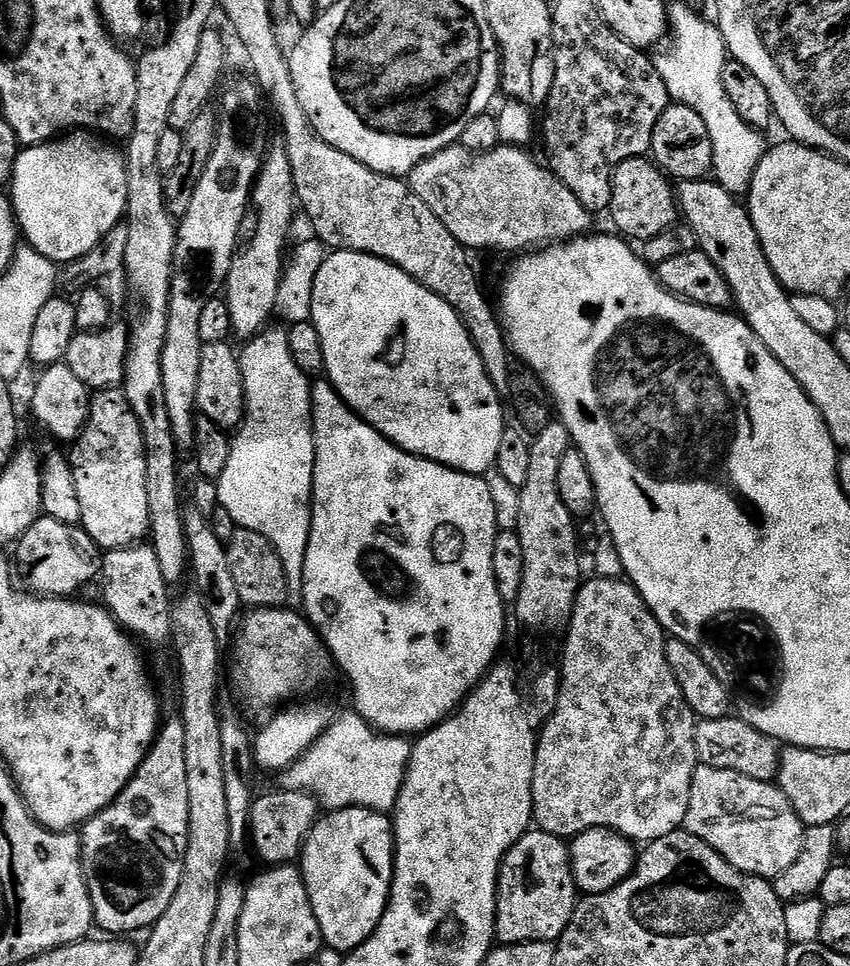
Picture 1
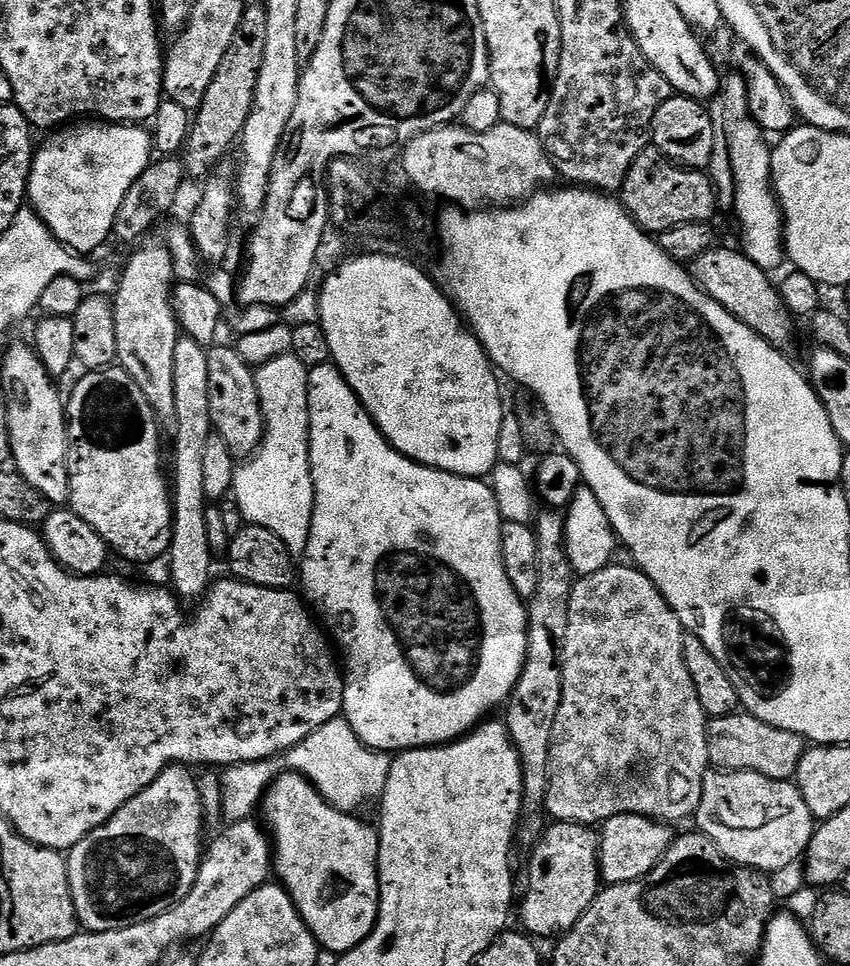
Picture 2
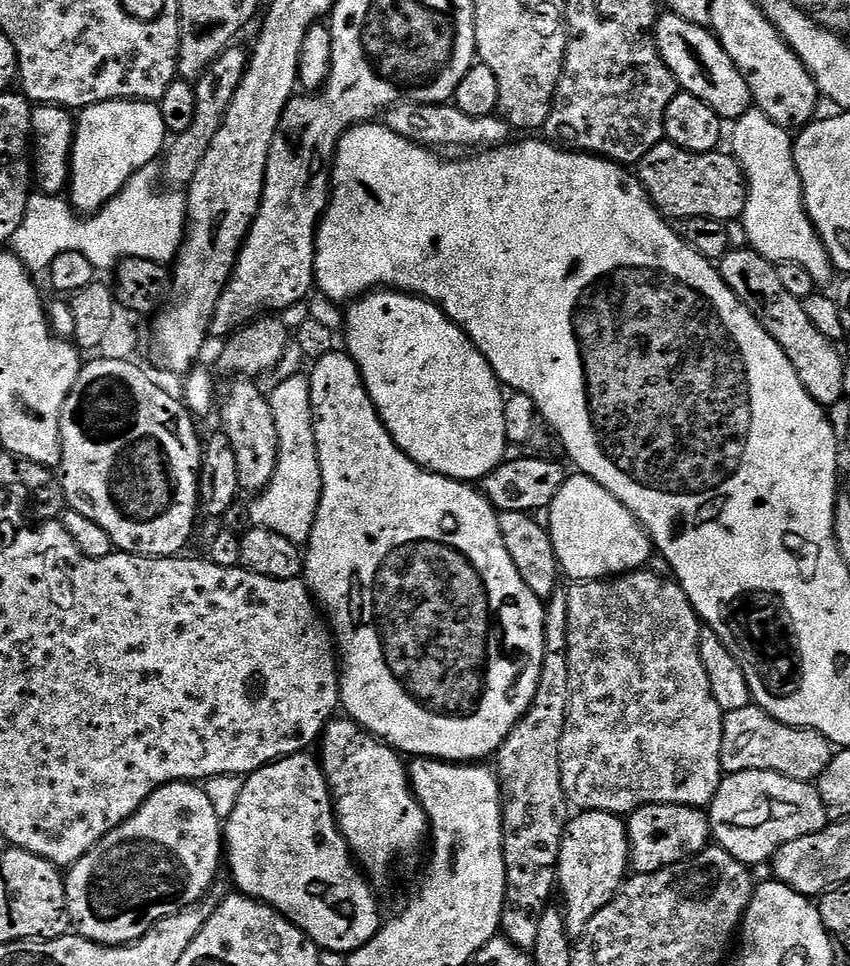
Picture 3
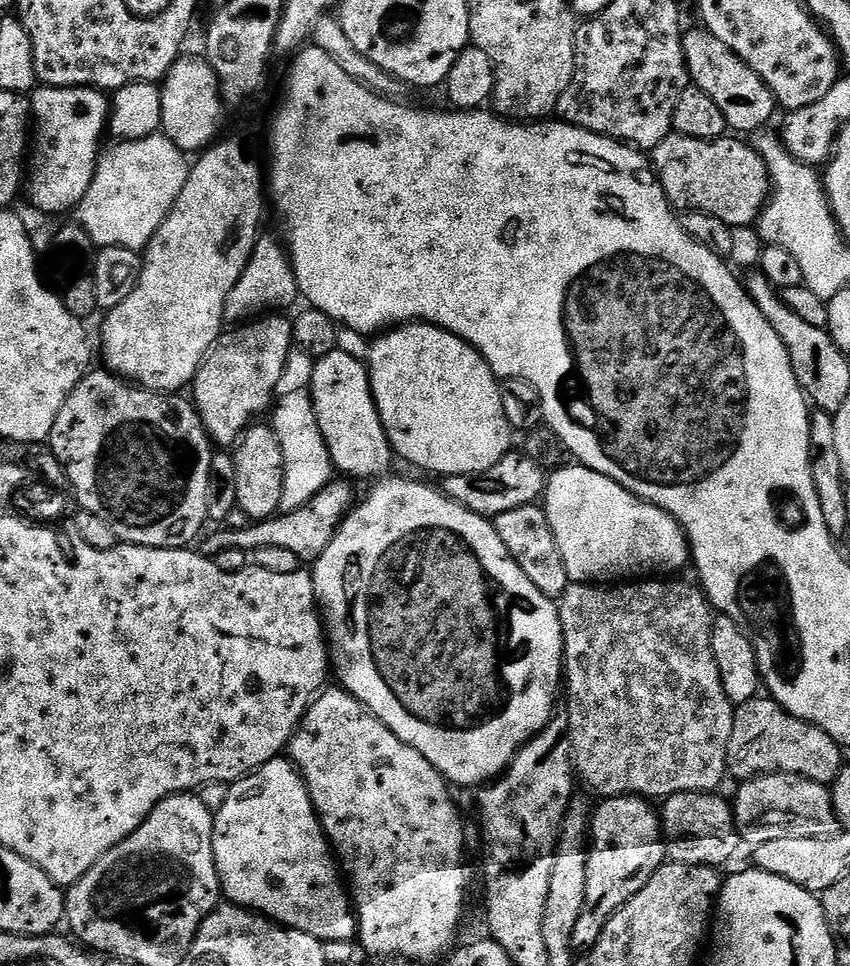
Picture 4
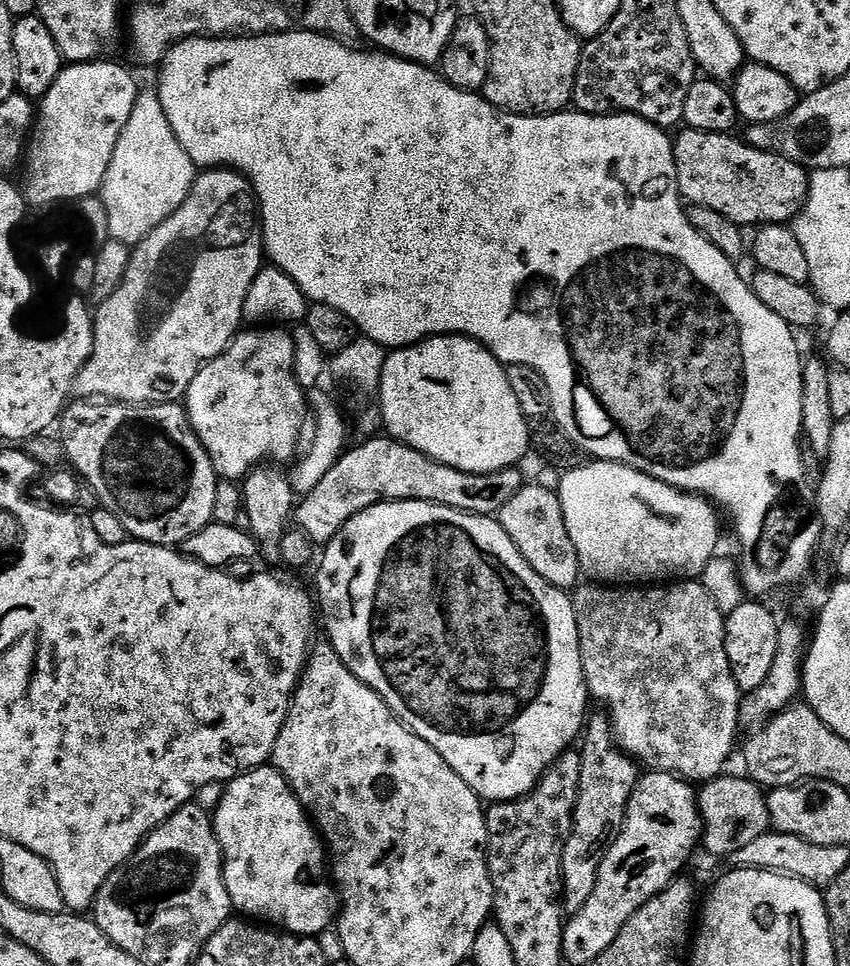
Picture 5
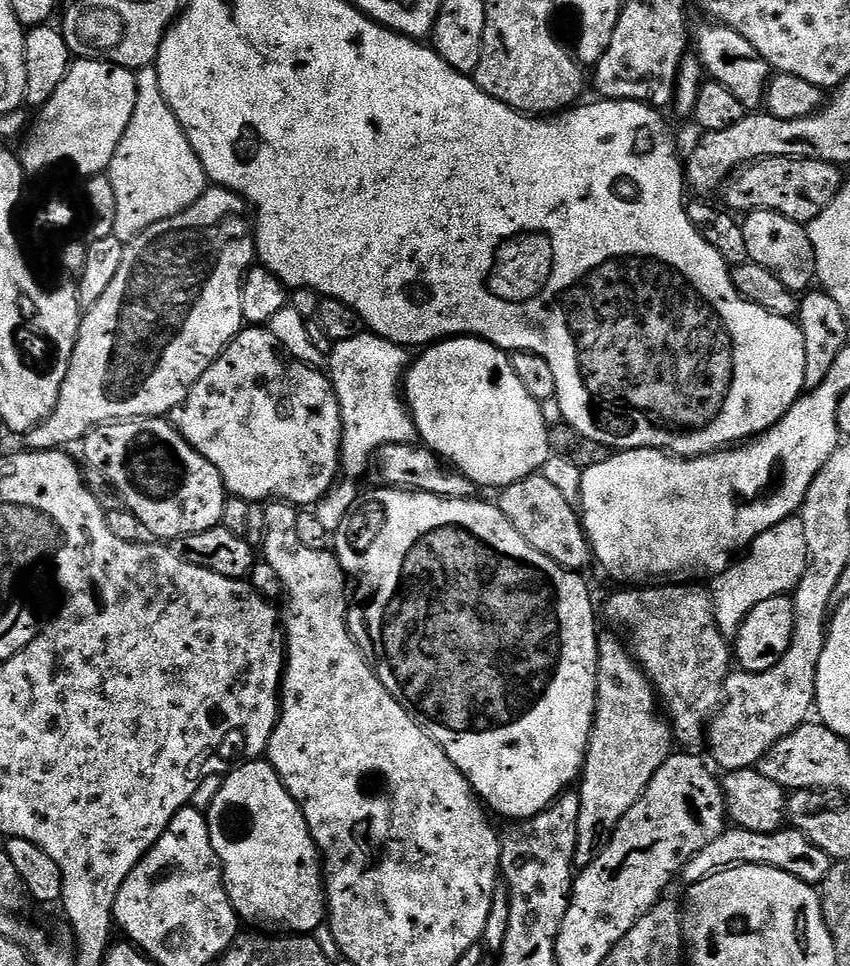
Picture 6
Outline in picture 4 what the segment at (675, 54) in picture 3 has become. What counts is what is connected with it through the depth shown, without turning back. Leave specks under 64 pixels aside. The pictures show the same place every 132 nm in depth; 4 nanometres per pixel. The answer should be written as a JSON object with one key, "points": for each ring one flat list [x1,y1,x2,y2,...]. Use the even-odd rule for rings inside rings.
{"points":[[696,26,693,32,684,32,684,53,691,83,714,98,714,102,721,107,722,114,726,114,726,122,733,133,759,133,764,130,759,128,764,128,771,122,772,115,778,112,774,94,766,86,766,82,762,82,762,78,758,78,758,74,754,74,754,70,750,70,750,66,746,66,746,62,742,62,742,58,738,58,734,50,730,50,730,46,716,40,707,28]]}

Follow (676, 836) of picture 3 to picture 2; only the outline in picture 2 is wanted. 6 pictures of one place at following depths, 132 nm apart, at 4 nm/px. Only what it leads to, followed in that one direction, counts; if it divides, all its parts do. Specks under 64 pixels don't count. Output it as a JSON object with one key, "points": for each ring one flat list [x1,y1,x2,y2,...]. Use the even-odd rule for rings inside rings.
{"points":[[622,814,604,821,599,829,600,838,600,879,605,885,621,884,642,878,658,866,658,862,670,850,674,839,673,825,662,820,652,820,649,816,639,816,638,814]]}

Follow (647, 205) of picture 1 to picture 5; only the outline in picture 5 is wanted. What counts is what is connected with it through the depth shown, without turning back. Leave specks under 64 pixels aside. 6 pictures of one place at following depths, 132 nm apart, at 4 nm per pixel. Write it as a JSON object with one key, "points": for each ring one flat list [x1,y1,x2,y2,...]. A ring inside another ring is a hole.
{"points":[[693,128,684,130,679,137,675,137,672,149,674,162,680,187,680,195,689,205,706,206,706,210,718,210,730,222,741,226,756,224,783,224,796,219,797,214,804,208,808,197,809,169,803,168,785,156,767,152,748,143,747,139,736,137,736,134,714,134,713,132,699,132]]}

